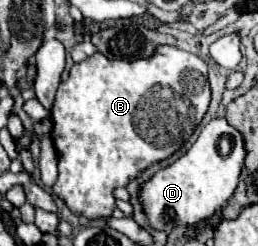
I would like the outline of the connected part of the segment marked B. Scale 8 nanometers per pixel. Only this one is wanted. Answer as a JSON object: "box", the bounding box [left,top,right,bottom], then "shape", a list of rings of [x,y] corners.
{"box":[51,45,211,219],"shape":[[[161,45],[151,57],[137,61],[113,61],[103,53],[95,53],[89,59],[75,63],[69,77],[61,81],[51,107],[51,139],[59,161],[59,175],[53,183],[53,193],[63,199],[75,215],[83,215],[87,219],[111,217],[115,209],[113,189],[125,187],[153,163],[177,153],[193,135],[193,129],[201,123],[209,101],[211,89],[207,81],[207,63],[177,47]]]}

